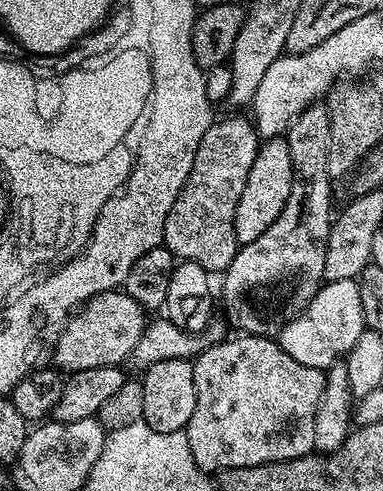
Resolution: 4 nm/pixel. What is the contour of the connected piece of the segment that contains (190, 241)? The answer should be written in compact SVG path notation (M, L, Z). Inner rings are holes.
M231 117L223 122L214 122L208 129L195 155L191 175L167 215L163 245L173 253L174 258L197 263L210 275L224 274L229 268L239 248L235 235L235 211L239 207L243 187L247 187L247 175L251 175L251 163L255 163L258 148L259 134L250 118Z

